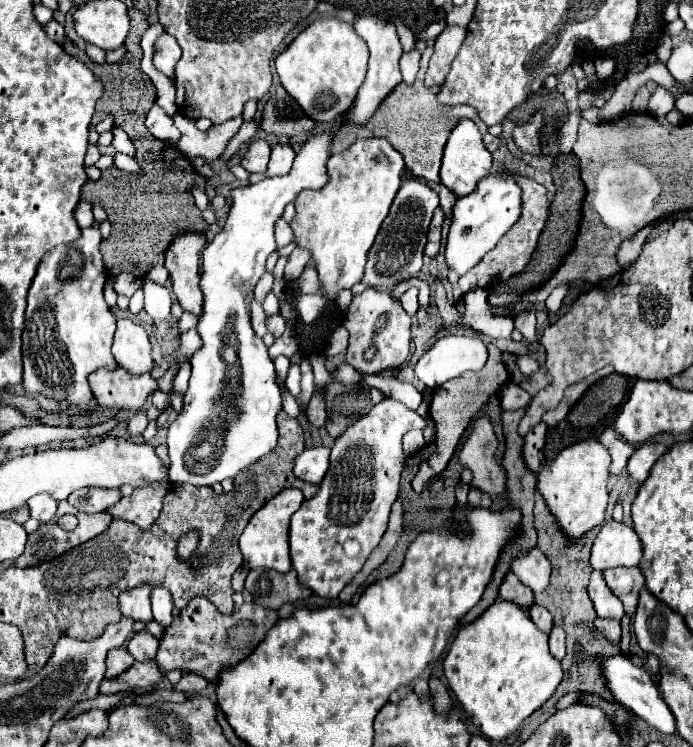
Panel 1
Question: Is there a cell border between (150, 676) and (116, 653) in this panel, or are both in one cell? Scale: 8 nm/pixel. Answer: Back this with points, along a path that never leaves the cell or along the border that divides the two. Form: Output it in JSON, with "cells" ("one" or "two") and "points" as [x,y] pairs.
{"cells":"two","points":[[105,677],[107,677],[108,679],[115,679],[117,676],[123,675],[123,672],[125,672],[125,670],[129,670],[129,668],[136,661]]}

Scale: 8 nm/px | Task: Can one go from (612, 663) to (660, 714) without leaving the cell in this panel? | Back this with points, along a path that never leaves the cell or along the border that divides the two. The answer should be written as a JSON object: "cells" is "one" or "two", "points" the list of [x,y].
{"cells":"one","points":[[655,708]]}

